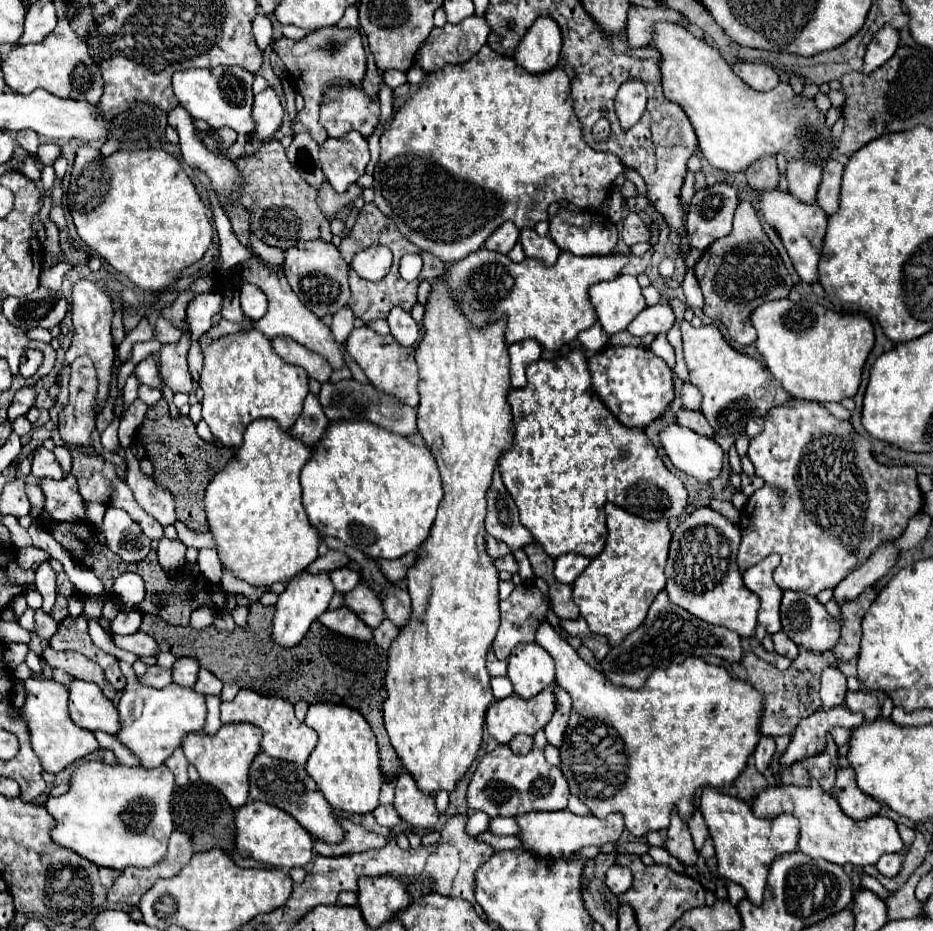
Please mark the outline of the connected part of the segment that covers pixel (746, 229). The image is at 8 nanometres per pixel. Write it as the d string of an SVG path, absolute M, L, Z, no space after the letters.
M739 202L735 220L733 220L733 232L727 238L715 242L703 254L703 258L699 260L695 268L695 276L705 294L703 312L713 320L723 322L731 338L737 340L739 344L755 342L751 312L763 302L787 298L793 288L791 276L785 264L781 262L777 248L771 244L771 240L763 232L763 226L751 202Z

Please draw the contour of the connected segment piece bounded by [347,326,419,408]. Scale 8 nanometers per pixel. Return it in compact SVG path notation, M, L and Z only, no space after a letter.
M361 326L349 334L347 352L361 366L361 370L365 372L365 376L369 378L373 386L377 386L385 394L397 396L403 404L409 404L413 408L419 404L419 392L417 392L419 374L417 374L417 364L413 358L413 348L403 348L391 334L381 336L369 326Z

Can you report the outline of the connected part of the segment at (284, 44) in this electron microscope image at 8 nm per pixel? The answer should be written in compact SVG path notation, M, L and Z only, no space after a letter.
M337 26L329 28L319 28L317 32L311 32L299 42L287 40L287 38L277 38L273 40L273 50L281 56L283 64L287 70L293 74L295 88L297 92L305 98L305 108L299 112L299 122L309 130L313 140L317 144L325 142L325 130L319 124L319 106L321 98L327 86L331 86L335 80L339 82L349 82L353 86L361 86L361 80L365 76L365 50L361 42L361 34L353 28L341 30Z

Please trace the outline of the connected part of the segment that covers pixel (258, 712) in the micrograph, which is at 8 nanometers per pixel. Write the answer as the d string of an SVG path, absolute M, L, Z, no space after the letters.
M239 690L239 694L231 702L221 702L221 722L223 724L251 722L259 726L263 730L263 752L287 762L305 764L317 744L317 732L295 718L291 702L271 696L261 696L255 694L253 690Z

